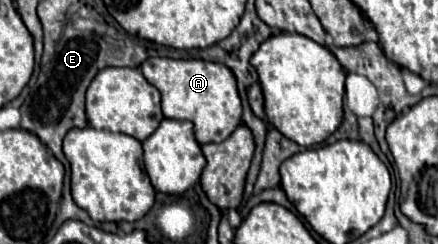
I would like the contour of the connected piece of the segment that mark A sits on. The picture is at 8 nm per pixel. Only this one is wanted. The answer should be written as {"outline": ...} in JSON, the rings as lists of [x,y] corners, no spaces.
{"outline":[[[147,58],[141,72],[149,84],[161,92],[161,108],[165,118],[189,120],[195,126],[199,144],[223,142],[241,124],[241,98],[237,80],[231,70],[219,62],[205,60],[173,60],[173,58]]]}

